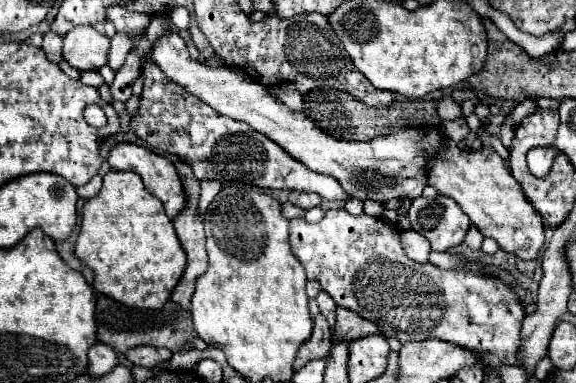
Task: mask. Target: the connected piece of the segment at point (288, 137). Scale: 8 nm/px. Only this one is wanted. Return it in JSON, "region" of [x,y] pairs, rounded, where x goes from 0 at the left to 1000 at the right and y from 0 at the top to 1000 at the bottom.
{"region":[[[307,84],[290,89],[273,110],[262,131],[262,151],[293,209],[314,219],[352,266],[377,282],[380,298],[422,313],[439,339],[467,355],[474,371],[495,386],[495,397],[502,397],[512,418],[526,423],[543,449],[585,465],[592,486],[620,522],[644,517],[655,527],[672,527],[679,517],[727,517],[734,491],[741,486],[738,418],[773,366],[766,339],[759,345],[738,334],[693,339],[672,355],[655,355],[637,371],[599,371],[568,355],[526,292],[502,287],[491,266],[470,251],[460,225],[453,225],[418,178],[363,178],[356,167],[345,167],[342,157],[332,157],[325,120]]]}

